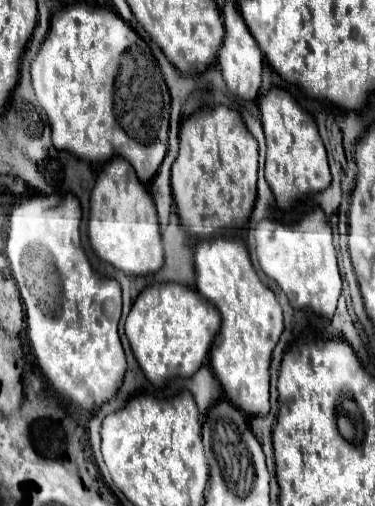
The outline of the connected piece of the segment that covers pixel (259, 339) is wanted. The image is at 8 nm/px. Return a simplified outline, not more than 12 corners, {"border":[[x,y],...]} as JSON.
{"border":[[202,240],[196,288],[222,314],[210,368],[248,416],[270,410],[282,310],[246,244]]}

